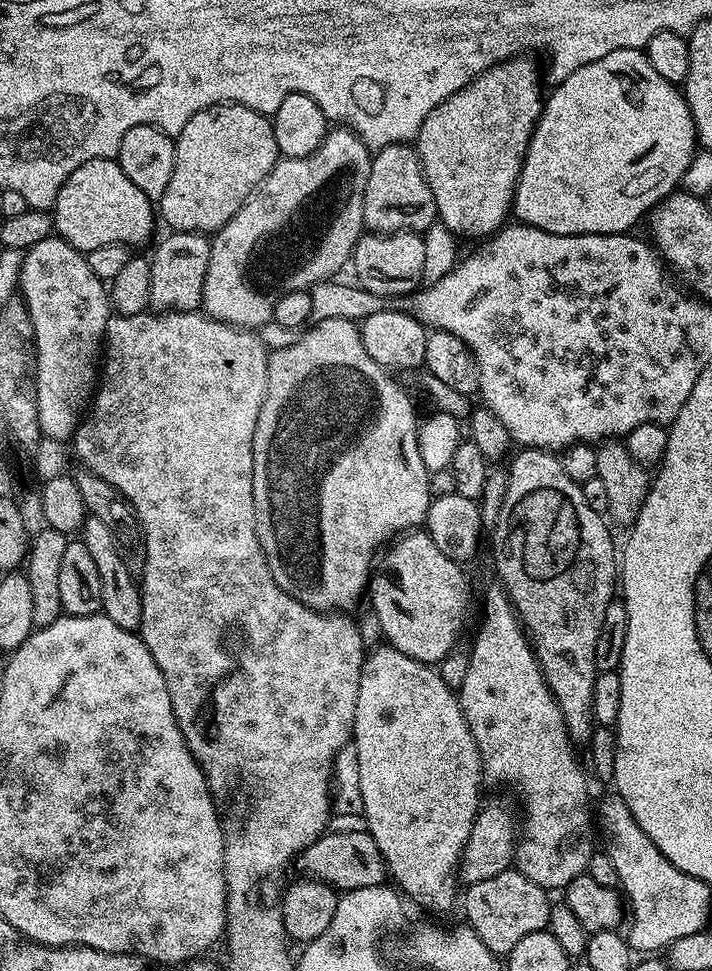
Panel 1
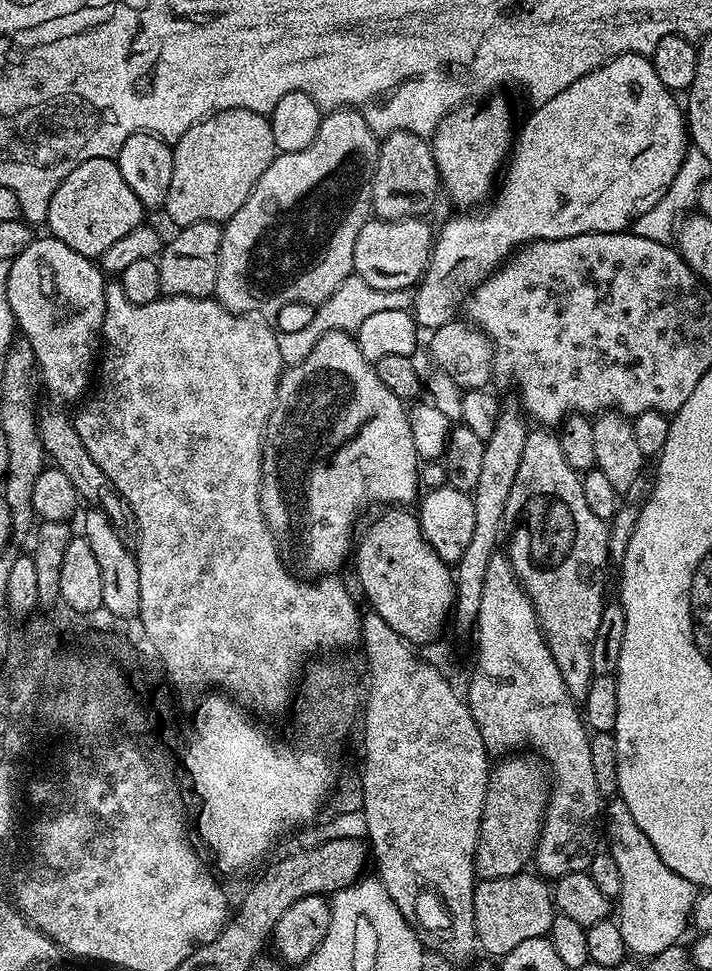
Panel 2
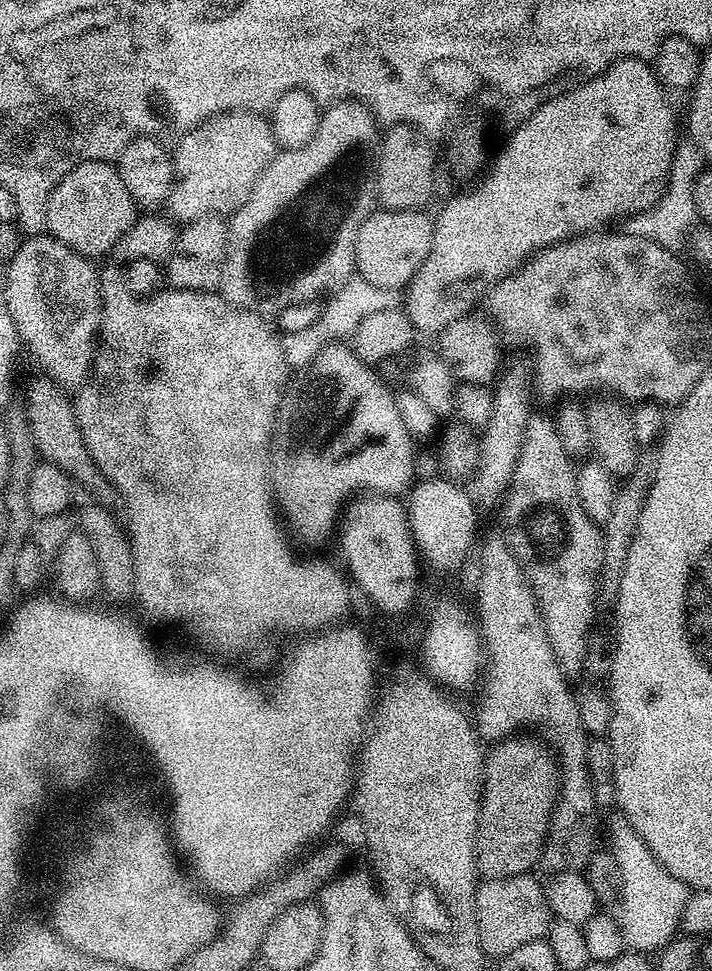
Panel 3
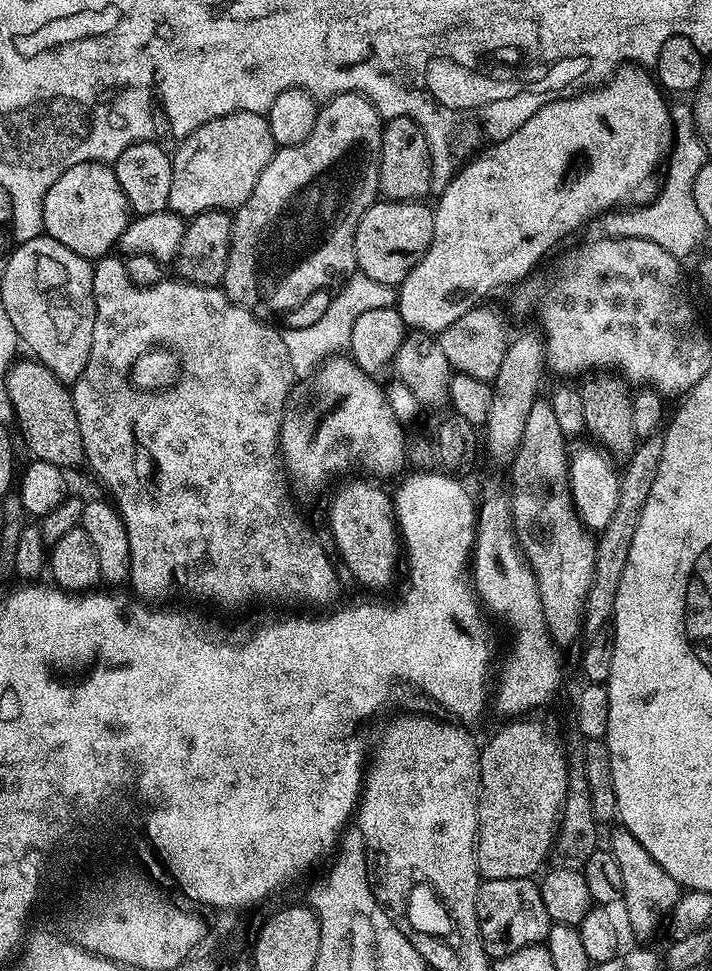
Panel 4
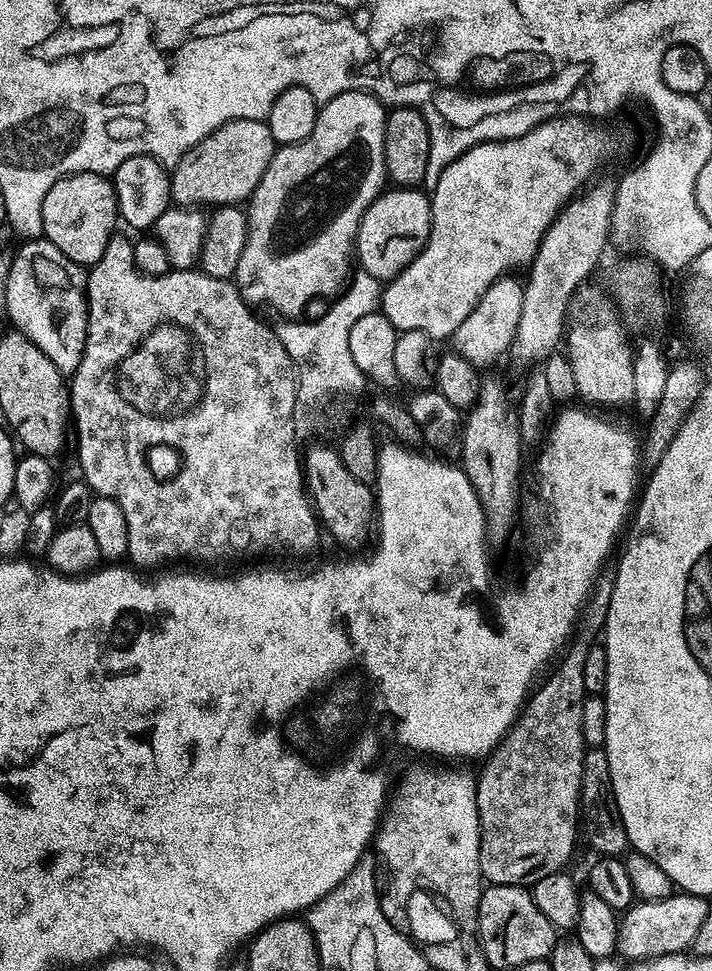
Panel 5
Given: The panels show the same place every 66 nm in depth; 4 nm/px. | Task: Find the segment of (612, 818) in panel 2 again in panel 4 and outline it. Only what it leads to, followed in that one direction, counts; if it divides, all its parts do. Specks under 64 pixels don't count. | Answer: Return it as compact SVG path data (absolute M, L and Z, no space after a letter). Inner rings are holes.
M619 829L611 844L608 844L610 851L617 859L618 866L621 867L622 884L624 899L623 907L626 906L626 914L628 916L628 924L633 932L646 936L653 932L656 922L662 913L669 913L679 900L682 889L677 881L670 877L670 874L663 870L654 858L650 857L649 852L642 846L640 842L627 829Z

